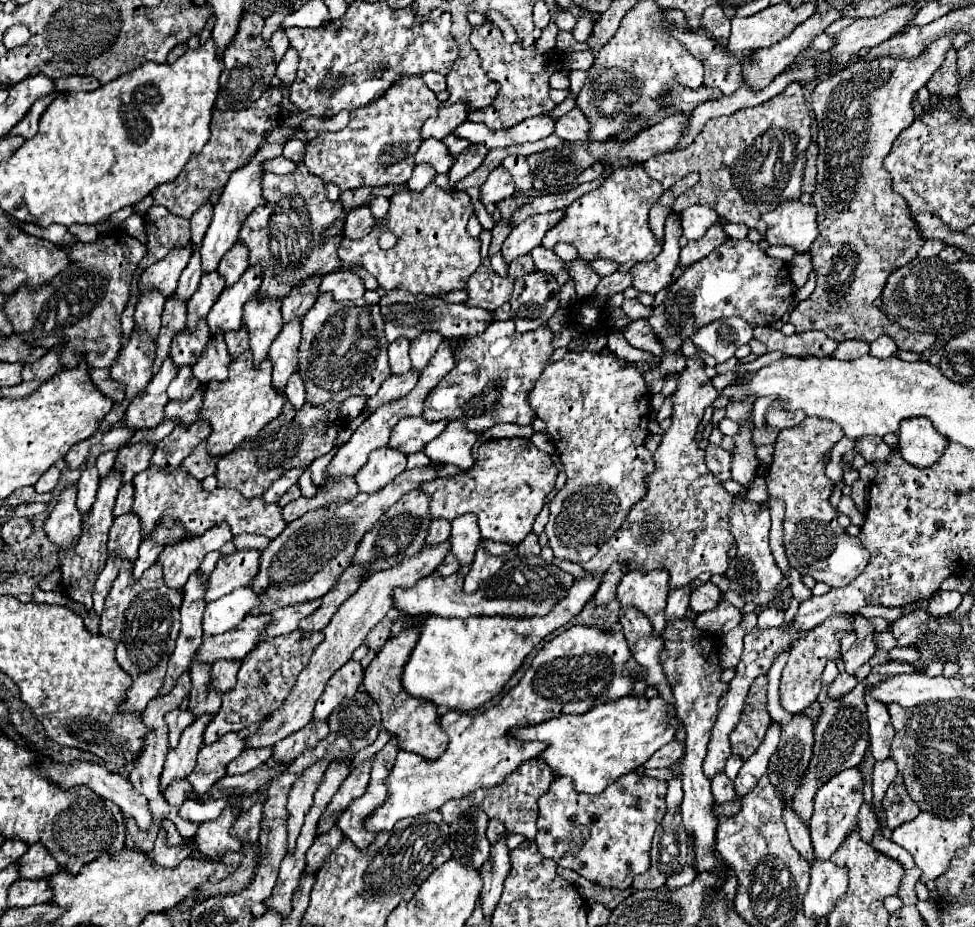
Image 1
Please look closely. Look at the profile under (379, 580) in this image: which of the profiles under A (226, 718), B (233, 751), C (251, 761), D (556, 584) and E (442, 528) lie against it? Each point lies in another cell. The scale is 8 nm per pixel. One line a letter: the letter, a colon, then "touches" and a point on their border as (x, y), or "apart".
A: touches (295, 679)
B: touches (252, 734)
C: touches (259, 747)
D: touches (408, 587)
E: touches (437, 543)

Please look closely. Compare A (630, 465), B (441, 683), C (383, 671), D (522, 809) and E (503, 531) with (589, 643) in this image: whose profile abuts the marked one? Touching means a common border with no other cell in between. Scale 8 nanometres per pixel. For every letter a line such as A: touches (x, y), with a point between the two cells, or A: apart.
A: apart
B: touches (460, 711)
C: touches (442, 752)
D: touches (512, 772)
E: apart

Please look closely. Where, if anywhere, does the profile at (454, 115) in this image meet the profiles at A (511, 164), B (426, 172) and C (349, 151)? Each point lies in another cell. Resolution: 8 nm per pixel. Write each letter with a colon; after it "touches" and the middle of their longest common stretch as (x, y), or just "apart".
A: apart
B: apart
C: touches (425, 121)

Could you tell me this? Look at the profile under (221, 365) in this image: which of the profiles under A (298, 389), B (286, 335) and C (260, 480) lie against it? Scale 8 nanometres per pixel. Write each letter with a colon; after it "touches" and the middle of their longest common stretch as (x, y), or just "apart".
A: apart
B: apart
C: apart

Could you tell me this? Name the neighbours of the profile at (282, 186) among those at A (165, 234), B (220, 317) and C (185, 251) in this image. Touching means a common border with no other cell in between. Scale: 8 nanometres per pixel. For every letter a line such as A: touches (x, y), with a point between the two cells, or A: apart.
A: apart
B: touches (261, 272)
C: apart

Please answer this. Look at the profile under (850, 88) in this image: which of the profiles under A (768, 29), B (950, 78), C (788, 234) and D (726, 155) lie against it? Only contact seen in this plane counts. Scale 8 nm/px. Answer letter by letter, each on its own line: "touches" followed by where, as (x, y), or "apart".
A: apart
B: touches (939, 67)
C: touches (817, 221)
D: touches (808, 104)

